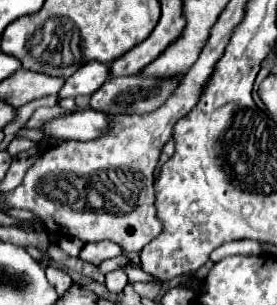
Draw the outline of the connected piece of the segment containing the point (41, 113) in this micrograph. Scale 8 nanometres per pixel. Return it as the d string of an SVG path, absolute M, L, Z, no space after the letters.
M53 106L53 108L37 108L31 116L31 120L27 122L27 128L37 128L41 122L47 122L51 120L53 116L61 116L61 114L67 114L67 110L63 110L61 106Z

